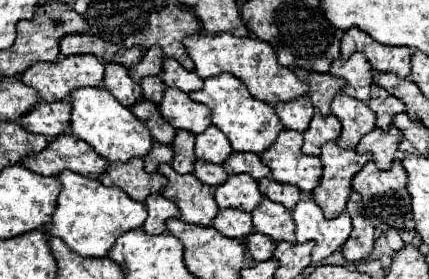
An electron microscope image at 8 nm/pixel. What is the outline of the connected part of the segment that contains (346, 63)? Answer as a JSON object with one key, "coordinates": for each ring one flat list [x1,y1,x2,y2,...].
{"coordinates":[[354,52,348,60,334,60,330,66,332,76,344,78,342,94,348,94,358,100,370,98,370,86,372,86,372,66,364,58,364,54]]}

